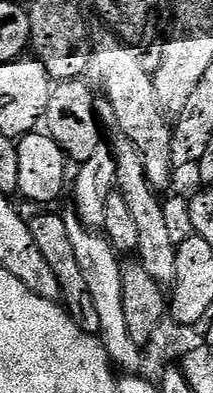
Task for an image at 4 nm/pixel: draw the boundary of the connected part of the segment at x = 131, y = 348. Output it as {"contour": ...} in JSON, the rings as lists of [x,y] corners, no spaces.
{"contour":[[[66,211],[64,217],[67,222],[67,234],[71,237],[71,247],[75,250],[75,262],[79,262],[79,270],[83,270],[87,290],[91,290],[91,302],[95,302],[95,311],[99,313],[100,342],[110,361],[118,369],[122,368],[122,373],[140,373],[143,348],[135,342],[135,338],[131,338],[131,333],[127,330],[126,315],[123,314],[122,257],[100,231],[88,228],[78,218],[76,211]]]}

